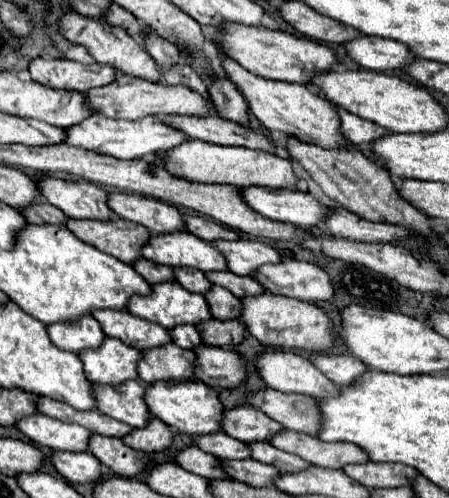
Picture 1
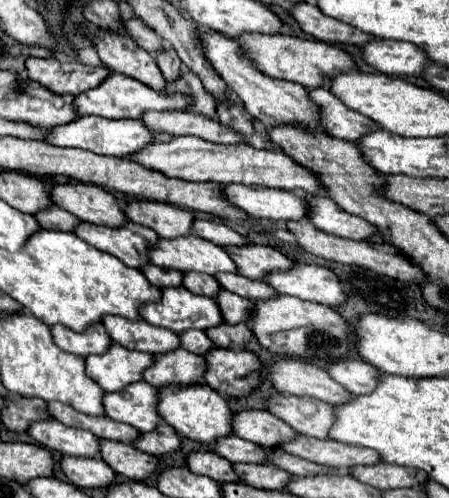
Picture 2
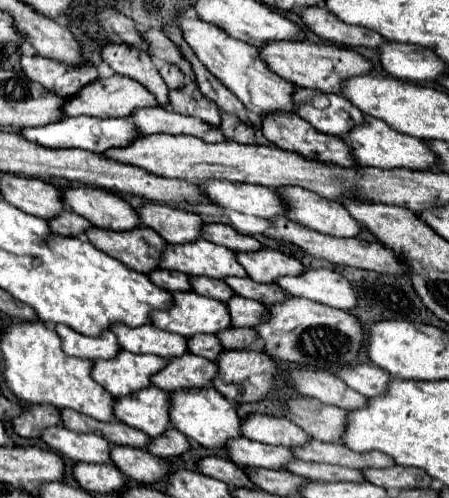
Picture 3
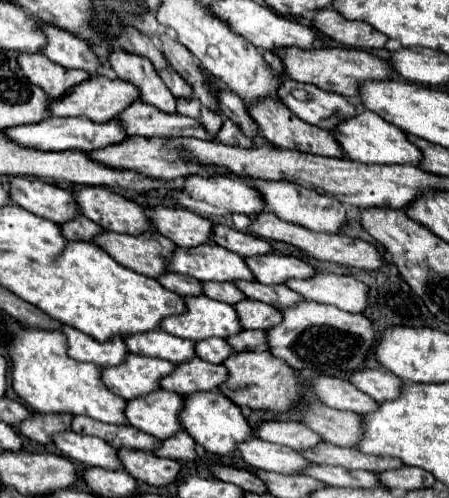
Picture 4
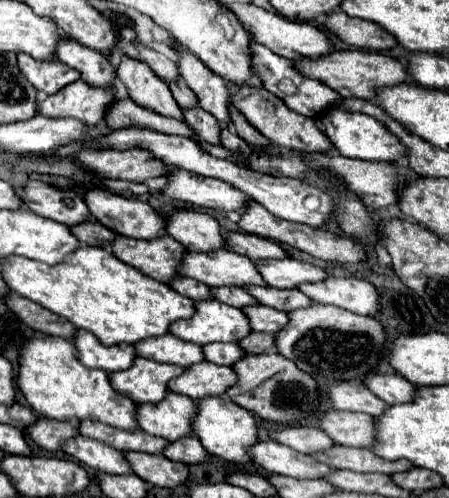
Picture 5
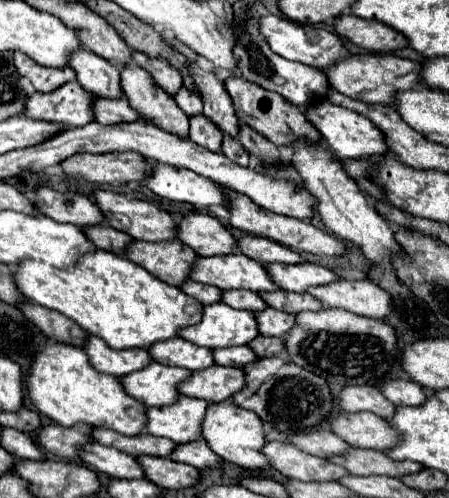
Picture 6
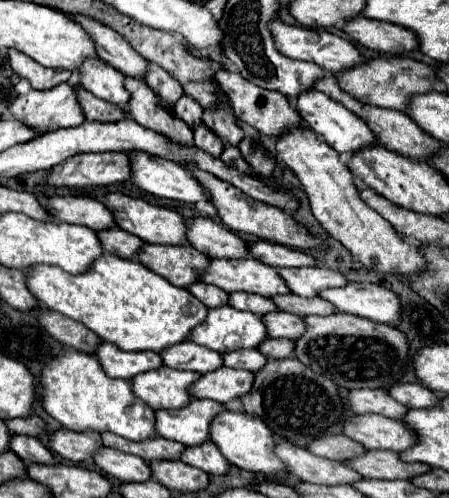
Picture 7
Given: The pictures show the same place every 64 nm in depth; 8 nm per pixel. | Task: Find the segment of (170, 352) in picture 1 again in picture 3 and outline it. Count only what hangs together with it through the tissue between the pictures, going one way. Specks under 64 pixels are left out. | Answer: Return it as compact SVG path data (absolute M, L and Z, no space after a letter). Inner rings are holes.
M184 354L182 358L168 360L168 366L152 376L152 384L166 392L204 388L212 386L216 372L216 362L208 362L196 354Z

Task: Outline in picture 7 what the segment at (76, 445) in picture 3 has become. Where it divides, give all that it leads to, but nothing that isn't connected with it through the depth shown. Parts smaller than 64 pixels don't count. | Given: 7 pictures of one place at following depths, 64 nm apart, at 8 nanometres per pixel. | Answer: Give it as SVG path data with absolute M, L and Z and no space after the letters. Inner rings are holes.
M100 448L94 456L96 466L108 474L118 478L120 482L148 482L152 480L150 464L144 462L140 456L124 454L110 448Z

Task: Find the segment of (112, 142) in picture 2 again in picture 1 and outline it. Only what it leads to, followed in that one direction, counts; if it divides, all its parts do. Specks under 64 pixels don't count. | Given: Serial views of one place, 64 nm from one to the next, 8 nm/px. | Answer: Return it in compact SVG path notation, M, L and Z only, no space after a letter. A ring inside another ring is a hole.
M92 114L86 120L82 120L82 124L66 128L66 132L68 138L64 138L64 144L80 146L84 150L102 152L106 156L116 156L116 158L144 158L152 152L174 148L186 140L186 134L166 126L162 120L156 120L152 116L146 116L144 120L112 120L100 114Z

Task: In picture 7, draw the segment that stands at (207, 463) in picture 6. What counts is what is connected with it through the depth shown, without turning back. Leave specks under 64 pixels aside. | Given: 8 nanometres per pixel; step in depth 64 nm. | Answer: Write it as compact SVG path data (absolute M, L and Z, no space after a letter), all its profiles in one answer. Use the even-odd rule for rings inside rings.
M204 442L200 446L186 448L184 454L180 456L180 460L194 468L200 468L208 474L214 474L214 476L226 474L230 470L230 462L222 456L220 450L216 450L216 446L212 442Z

